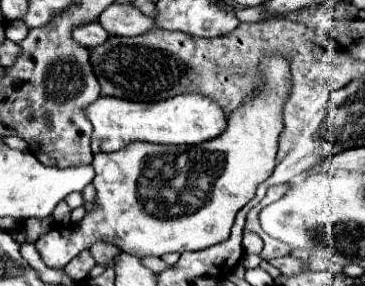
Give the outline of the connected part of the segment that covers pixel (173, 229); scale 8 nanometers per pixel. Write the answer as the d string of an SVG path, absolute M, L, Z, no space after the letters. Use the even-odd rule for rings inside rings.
M269 53L261 57L259 71L263 77L263 87L257 89L255 95L245 99L229 115L229 127L223 133L223 137L217 137L215 141L207 141L205 145L183 145L183 147L137 141L117 153L95 155L93 167L97 175L93 179L93 187L97 195L93 203L95 207L91 209L91 225L87 229L83 229L81 225L51 229L51 233L43 235L35 243L41 259L49 267L65 267L73 257L89 249L95 241L111 243L119 247L123 253L135 257L149 257L149 255L161 257L173 251L183 253L183 251L207 249L215 243L229 239L237 211L255 197L259 183L263 183L273 173L277 139L283 131L281 111L291 87L289 57L281 53Z

